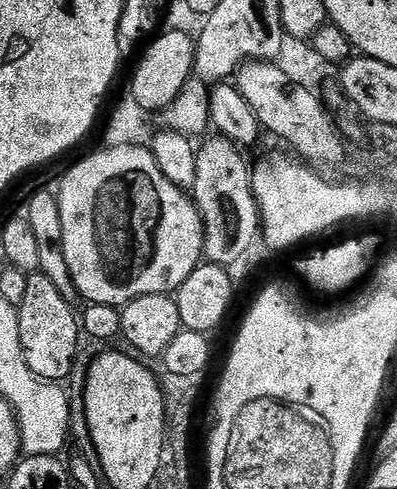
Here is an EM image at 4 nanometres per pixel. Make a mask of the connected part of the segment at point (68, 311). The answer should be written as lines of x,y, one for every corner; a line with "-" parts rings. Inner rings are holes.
41,273
28,274
29,286
25,288
25,297
19,308
21,325
21,349
25,353
25,365
38,379
44,381
65,381
77,366
75,359
79,355
81,340
81,319
74,311
76,308
61,292
57,285

